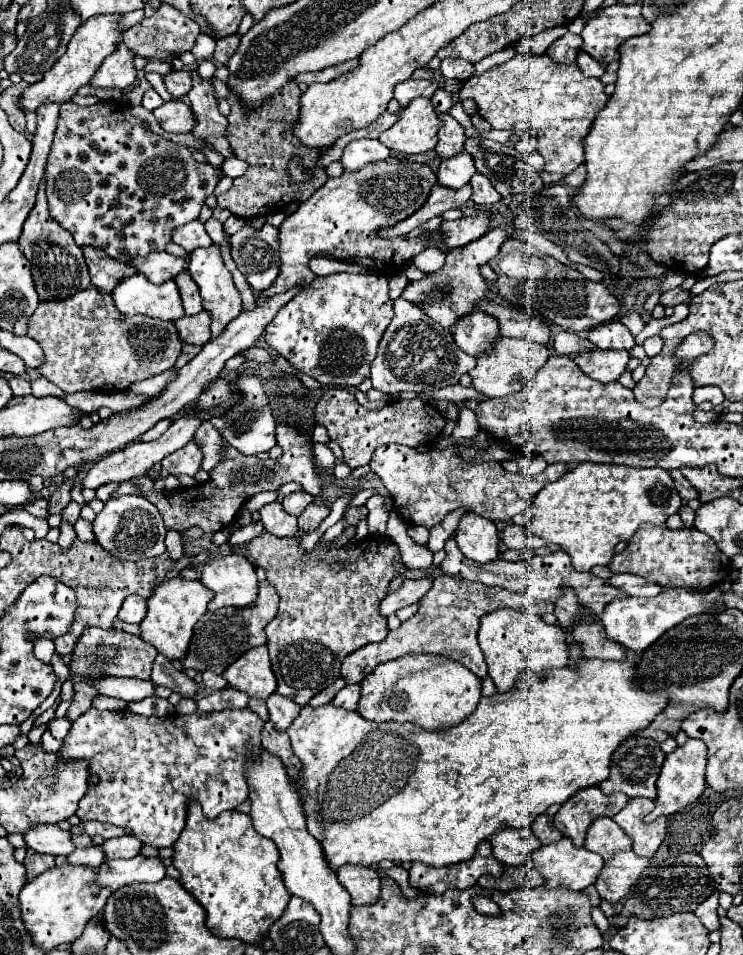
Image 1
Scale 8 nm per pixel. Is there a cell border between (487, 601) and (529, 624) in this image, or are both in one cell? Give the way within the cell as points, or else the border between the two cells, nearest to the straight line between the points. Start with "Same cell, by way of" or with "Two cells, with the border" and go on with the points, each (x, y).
Two cells, with the border (488, 676), (487, 664), (485, 663), (478, 640), (481, 617), (502, 608), (516, 609), (542, 617)

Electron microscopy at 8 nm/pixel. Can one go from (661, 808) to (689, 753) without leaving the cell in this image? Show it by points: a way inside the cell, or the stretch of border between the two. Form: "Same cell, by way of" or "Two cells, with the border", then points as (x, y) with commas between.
Same cell, by way of (678, 806)

